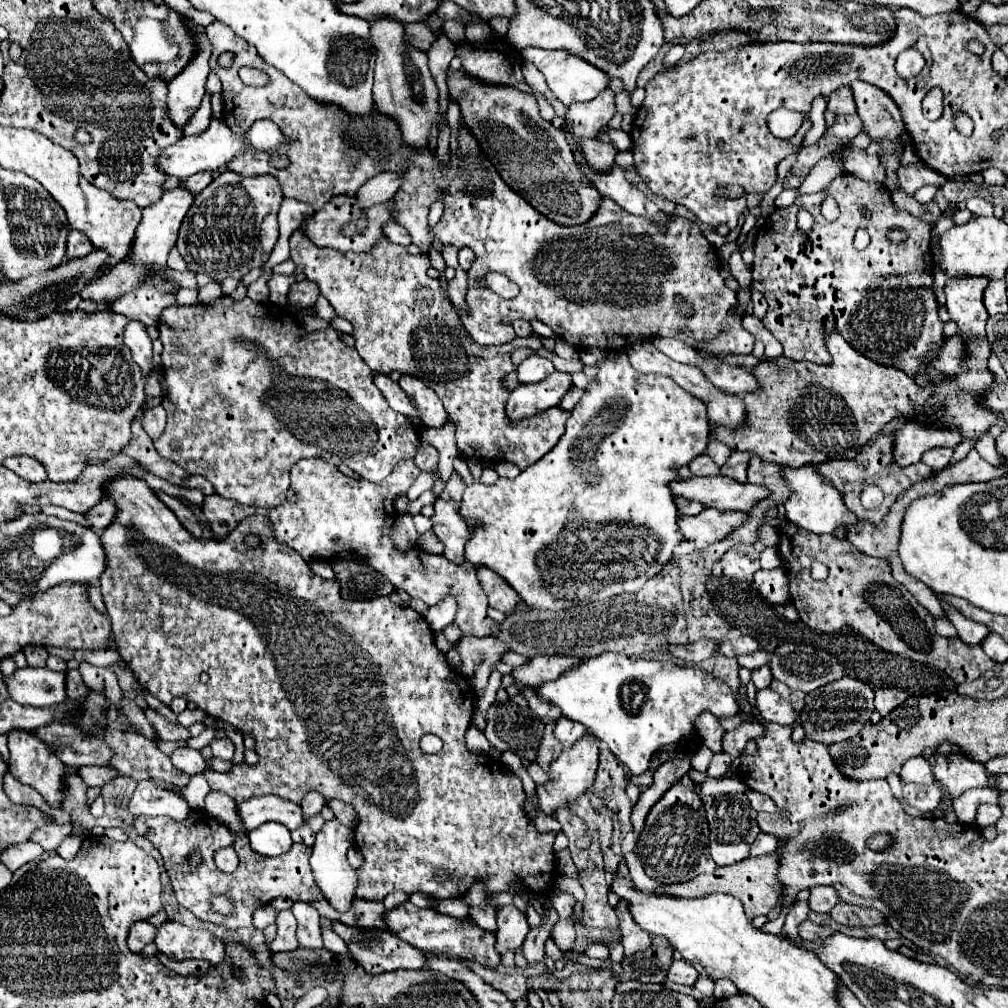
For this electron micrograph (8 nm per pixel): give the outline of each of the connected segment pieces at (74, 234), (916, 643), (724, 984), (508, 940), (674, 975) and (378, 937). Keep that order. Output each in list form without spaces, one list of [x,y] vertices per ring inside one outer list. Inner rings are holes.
[[[70,230],[68,242],[66,242],[66,256],[68,258],[82,258],[82,256],[88,256],[92,250],[94,250],[94,246],[86,234],[82,234],[78,230]]]
[[[790,522],[780,528],[778,552],[782,560],[788,560],[792,604],[798,608],[802,622],[812,630],[822,634],[846,632],[850,636],[862,636],[888,654],[898,654],[942,670],[956,684],[976,680],[982,672],[996,666],[996,662],[984,654],[981,645],[967,646],[958,637],[950,640],[936,634],[932,614],[894,580],[886,560],[866,556],[854,546],[844,546],[844,542],[834,536],[812,534]],[[814,560],[828,566],[828,578],[822,582],[810,576],[810,564]]]
[[[722,978],[715,981],[714,997],[717,999],[728,998],[738,993],[735,984],[728,978]]]
[[[516,906],[496,908],[496,924],[498,924],[496,950],[500,954],[506,950],[516,950],[524,942],[524,936],[530,930],[528,920],[526,920],[526,912],[518,910]]]
[[[674,962],[668,972],[668,980],[676,984],[684,984],[684,986],[694,986],[694,982],[698,980],[698,972],[694,966],[686,962]]]
[[[332,922],[334,932],[346,942],[352,958],[362,964],[362,968],[366,972],[372,974],[382,974],[382,972],[390,972],[396,968],[424,968],[424,952],[412,948],[410,944],[406,944],[404,940],[400,940],[396,934],[386,932],[386,930],[368,930],[368,928],[352,928],[346,926],[342,922]]]

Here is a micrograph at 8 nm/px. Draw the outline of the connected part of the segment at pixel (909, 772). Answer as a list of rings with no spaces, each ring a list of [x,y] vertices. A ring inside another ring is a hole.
[[[920,756],[910,758],[910,760],[902,766],[900,780],[906,784],[930,784],[930,782],[934,780],[934,776],[932,776],[932,766],[930,766],[924,758],[920,758]]]

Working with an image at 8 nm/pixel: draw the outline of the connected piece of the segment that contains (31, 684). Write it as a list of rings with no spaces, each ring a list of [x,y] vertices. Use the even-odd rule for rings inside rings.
[[[28,666],[6,680],[10,698],[20,704],[52,706],[66,700],[66,672]]]

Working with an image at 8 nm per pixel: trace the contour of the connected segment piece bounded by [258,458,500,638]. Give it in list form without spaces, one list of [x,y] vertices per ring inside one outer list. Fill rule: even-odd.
[[[306,458],[290,468],[292,482],[284,504],[270,510],[258,510],[266,520],[272,522],[274,536],[294,548],[304,560],[364,560],[380,574],[388,576],[388,580],[392,580],[398,590],[408,592],[412,598],[424,600],[428,606],[436,606],[448,594],[456,596],[456,622],[464,636],[496,636],[500,632],[500,624],[488,616],[488,600],[476,578],[474,564],[464,562],[456,566],[444,556],[436,556],[418,548],[412,548],[404,554],[398,552],[390,540],[396,518],[394,500],[396,496],[406,494],[418,474],[420,470],[412,460],[400,460],[388,478],[372,484],[368,480],[348,478],[336,466],[324,460]]]

